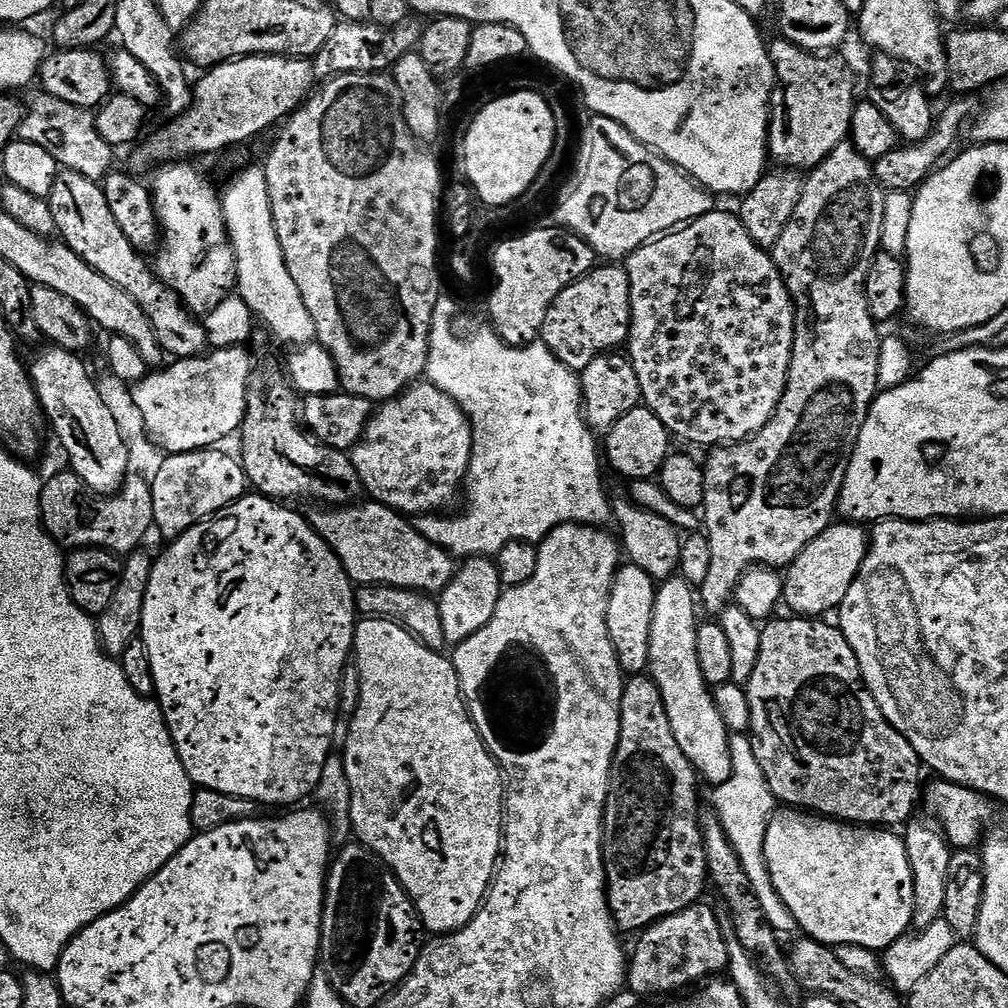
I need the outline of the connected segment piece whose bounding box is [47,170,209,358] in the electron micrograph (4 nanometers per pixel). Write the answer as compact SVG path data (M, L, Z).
M61 171L54 182L52 195L47 197L53 210L59 239L68 245L78 258L82 258L98 274L110 278L114 286L126 290L150 318L154 334L165 353L172 358L199 356L209 347L205 325L180 302L180 297L160 281L153 265L143 260L141 253L122 234L118 218L110 211L108 193L95 180L77 172Z

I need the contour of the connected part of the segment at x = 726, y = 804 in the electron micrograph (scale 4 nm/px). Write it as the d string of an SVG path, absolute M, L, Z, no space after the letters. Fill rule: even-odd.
M736 734L730 740L732 746L732 773L726 782L715 785L712 796L716 817L722 822L738 858L742 860L742 870L746 870L746 878L750 878L753 894L758 898L762 914L770 922L772 929L777 934L784 932L800 932L794 914L782 902L774 882L770 878L770 870L766 862L764 847L766 846L766 826L772 813L777 811L778 801L773 796L766 778L762 774L762 766L758 766L758 758L752 749L752 741L747 735Z

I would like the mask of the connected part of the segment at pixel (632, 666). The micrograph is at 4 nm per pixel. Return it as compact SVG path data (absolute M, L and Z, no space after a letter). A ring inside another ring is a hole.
M630 562L616 569L606 610L606 626L610 630L610 642L616 651L620 671L625 674L648 672L650 622L654 622L654 598L657 587L657 581L653 580L650 574L646 574L646 570Z

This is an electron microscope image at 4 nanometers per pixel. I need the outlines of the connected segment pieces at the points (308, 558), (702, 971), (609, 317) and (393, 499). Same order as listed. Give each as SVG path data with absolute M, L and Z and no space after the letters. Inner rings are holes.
M245 494L241 500L231 504L229 508L224 509L219 516L214 516L210 520L203 520L201 524L195 524L190 530L186 530L177 540L171 541L167 545L161 556L155 557L152 573L150 574L150 586L146 590L146 602L142 606L142 626L140 627L139 640L146 646L146 654L150 658L150 670L154 674L154 693L155 699L160 705L160 715L166 722L168 727L168 735L170 742L176 747L176 758L180 760L184 767L184 775L191 778L193 785L200 788L208 788L211 792L216 792L220 796L230 796L237 800L246 800L253 805L256 804L292 804L288 806L296 806L315 793L316 787L319 785L319 779L322 777L322 770L326 765L328 756L333 755L332 735L336 732L336 720L338 721L338 713L340 711L340 679L344 677L344 668L350 663L350 657L354 652L354 641L356 639L356 626L358 623L358 609L356 606L356 598L354 595L354 585L348 579L346 570L342 566L342 562L332 552L329 546L321 536L312 529L311 523L307 519L304 520L296 512L291 512L291 507L285 506L283 503L277 502L269 497L259 494Z
M697 902L678 914L670 914L639 933L640 941L626 964L627 991L636 996L660 996L679 988L691 989L709 978L719 977L727 969L726 935L711 906L704 903Z
M620 266L604 267L608 268L593 268L588 275L562 290L546 314L542 343L573 370L590 366L594 358L619 349L628 338L632 311L627 271Z
M417 382L405 390L405 392L401 392L400 395L394 397L393 400L383 401L383 403L373 411L372 421L368 423L368 429L365 430L363 438L352 447L350 455L354 470L358 470L358 478L360 479L363 491L367 493L367 495L369 492L369 494L372 495L369 497L371 497L375 503L384 504L388 508L392 508L395 512L401 513L408 518L440 514L448 510L448 507L450 507L455 500L457 503L458 497L461 495L464 475L468 472L470 458L472 457L472 424L468 420L468 416L458 406L458 402L454 402L454 400L442 390L438 390L438 386L427 382Z

